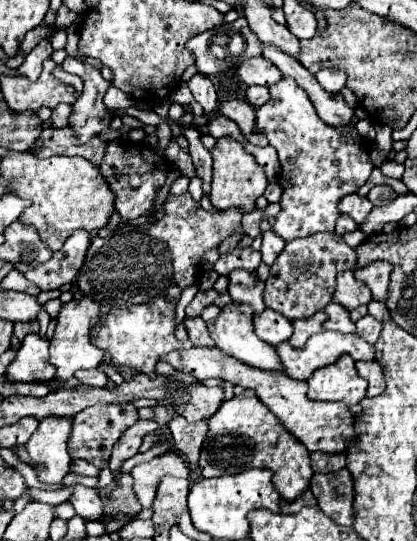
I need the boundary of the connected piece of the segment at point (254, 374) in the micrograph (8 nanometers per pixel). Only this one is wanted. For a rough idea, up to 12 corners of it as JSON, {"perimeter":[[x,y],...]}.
{"perimeter":[[219,348],[161,356],[197,382],[219,378],[257,398],[309,452],[341,452],[353,414],[313,402],[307,382],[245,366]]}

